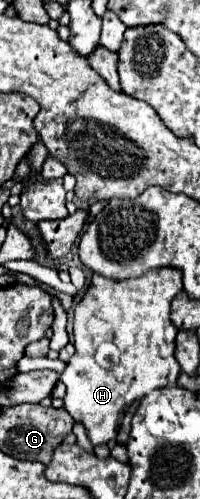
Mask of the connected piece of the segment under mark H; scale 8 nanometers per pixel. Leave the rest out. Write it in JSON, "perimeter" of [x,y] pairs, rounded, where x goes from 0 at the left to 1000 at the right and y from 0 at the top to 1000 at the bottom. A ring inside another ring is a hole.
{"perimeter":[[[785,537],[735,545],[735,553],[615,565],[465,549],[445,581],[375,617],[375,709],[305,749],[305,766],[335,774],[325,822],[375,846],[425,854],[465,894],[575,882],[605,830],[685,798],[765,778],[885,770],[905,733],[875,721],[875,673],[895,661],[845,637],[845,617],[905,581],[905,541],[885,537]],[[515,685],[565,685],[605,705],[595,729],[565,737],[505,737],[475,725],[475,705]]]}

